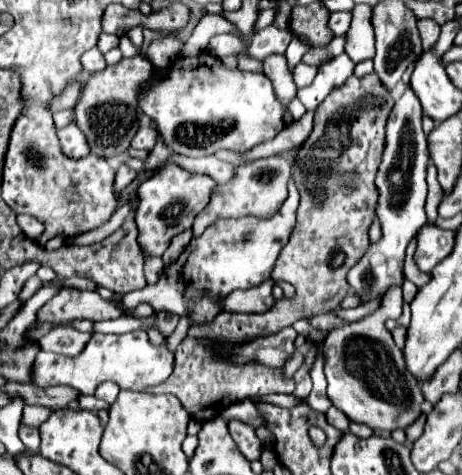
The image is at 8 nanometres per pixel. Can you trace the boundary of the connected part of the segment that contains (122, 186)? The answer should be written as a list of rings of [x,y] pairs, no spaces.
[[[120,166],[118,172],[116,172],[116,180],[114,180],[114,194],[116,198],[120,198],[120,194],[134,182],[138,174],[134,170],[130,170],[128,166]]]

